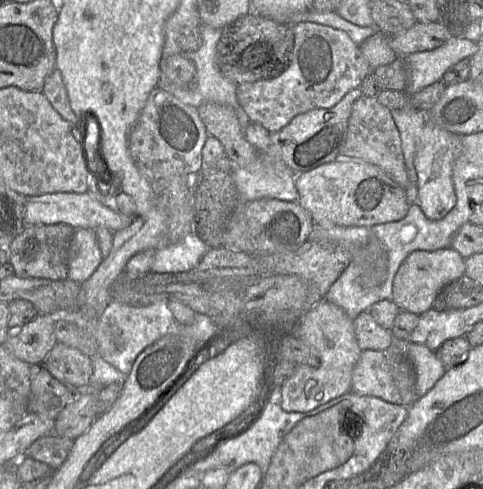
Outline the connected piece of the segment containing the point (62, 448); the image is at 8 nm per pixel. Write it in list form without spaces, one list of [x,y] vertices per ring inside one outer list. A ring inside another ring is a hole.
[[[51,434],[36,440],[23,456],[46,463],[52,470],[56,470],[66,461],[72,445],[72,440]]]

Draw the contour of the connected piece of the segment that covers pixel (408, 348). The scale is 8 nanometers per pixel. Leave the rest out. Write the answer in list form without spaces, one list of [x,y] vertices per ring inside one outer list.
[[[394,340],[390,347],[395,347],[410,360],[416,375],[417,398],[424,396],[446,371],[436,352],[423,344]]]

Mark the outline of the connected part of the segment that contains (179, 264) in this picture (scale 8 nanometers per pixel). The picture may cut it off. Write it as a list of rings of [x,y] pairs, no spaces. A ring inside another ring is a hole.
[[[192,231],[181,242],[156,250],[150,272],[176,277],[195,268],[208,249],[208,245]]]

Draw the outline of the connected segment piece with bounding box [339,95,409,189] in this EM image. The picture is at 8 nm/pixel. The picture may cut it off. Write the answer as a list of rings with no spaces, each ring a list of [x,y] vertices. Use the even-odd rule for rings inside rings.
[[[362,95],[352,106],[347,135],[339,151],[340,158],[352,158],[373,164],[382,169],[399,186],[406,189],[409,183],[401,147],[399,130],[391,111],[375,97]]]

